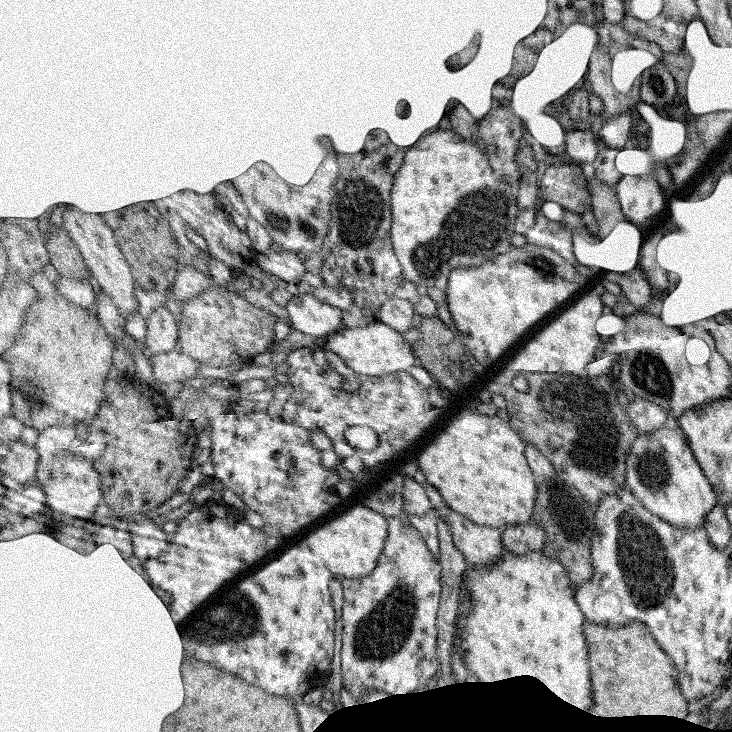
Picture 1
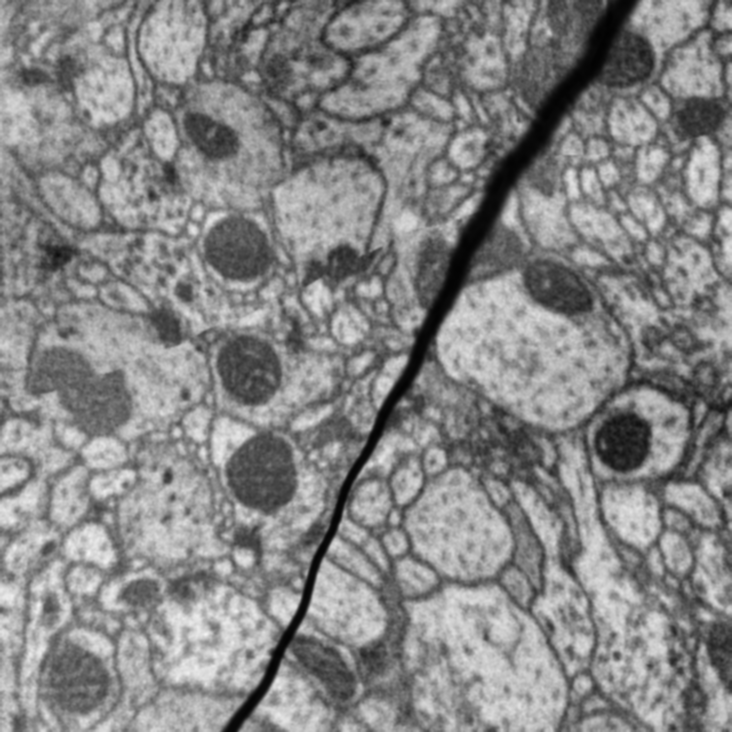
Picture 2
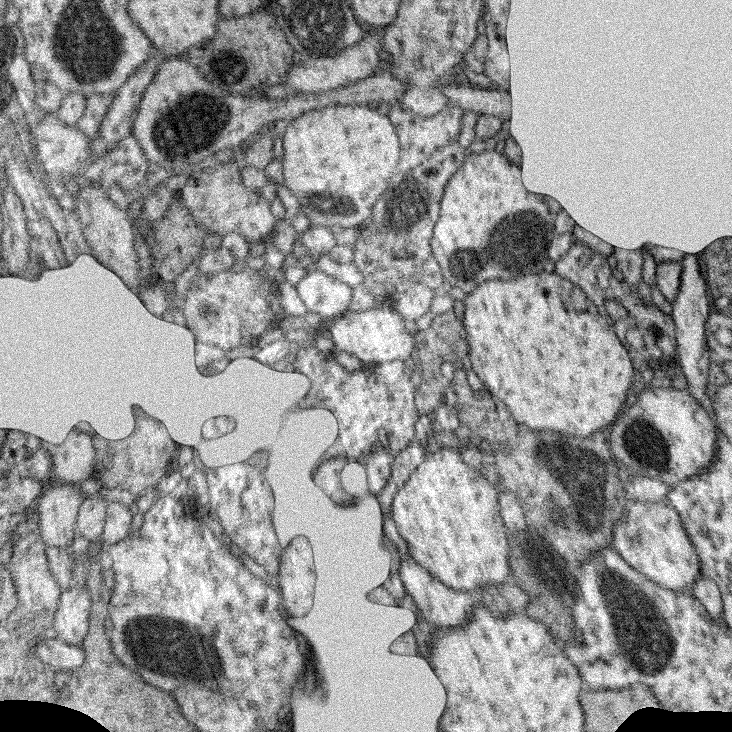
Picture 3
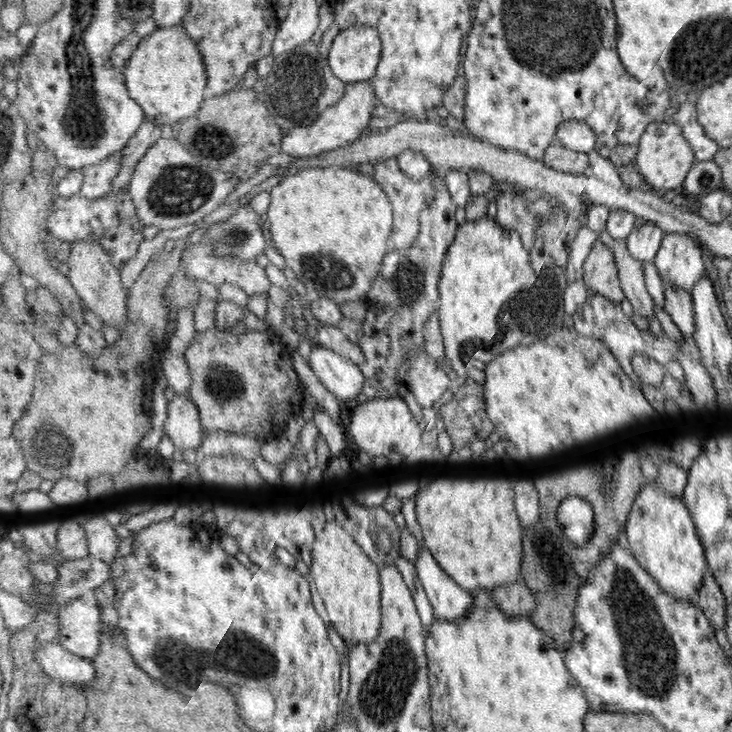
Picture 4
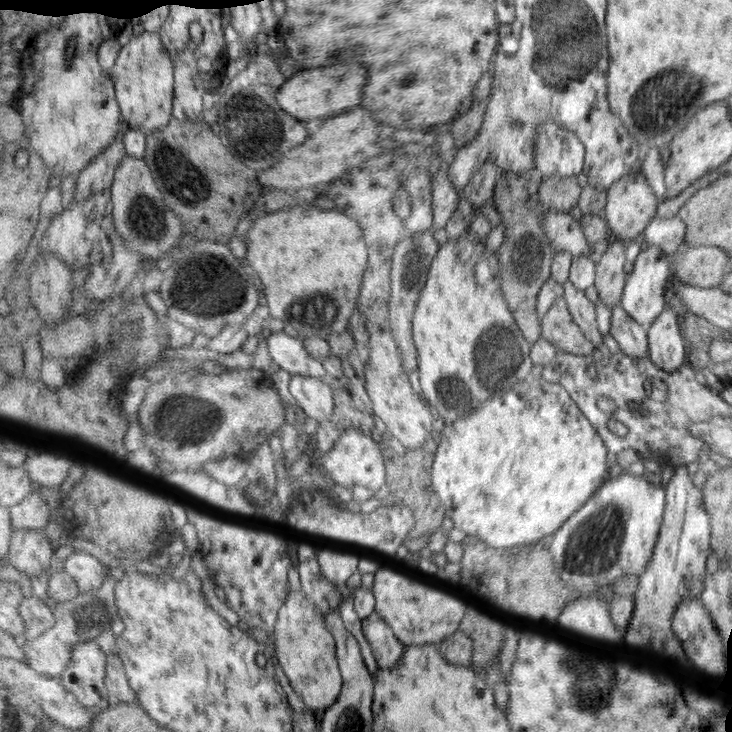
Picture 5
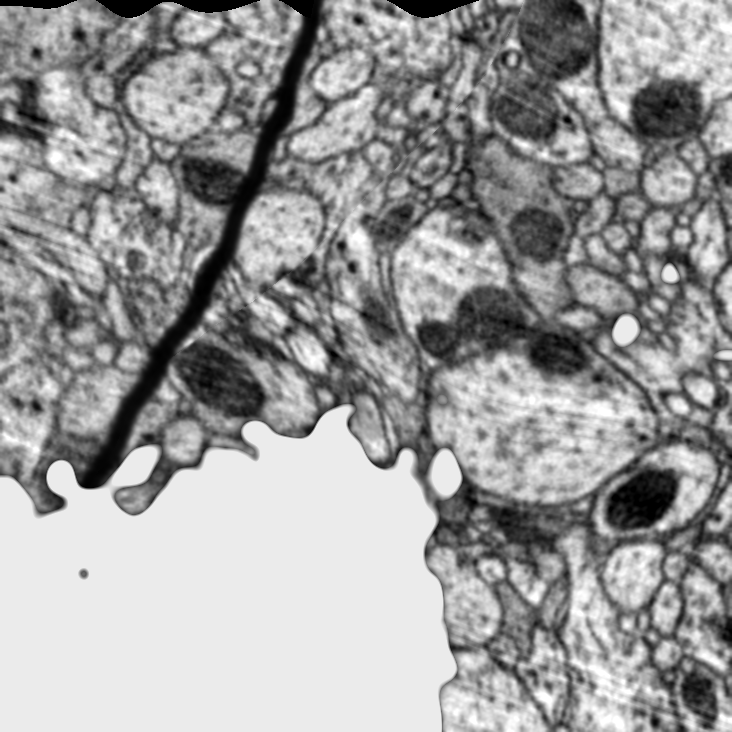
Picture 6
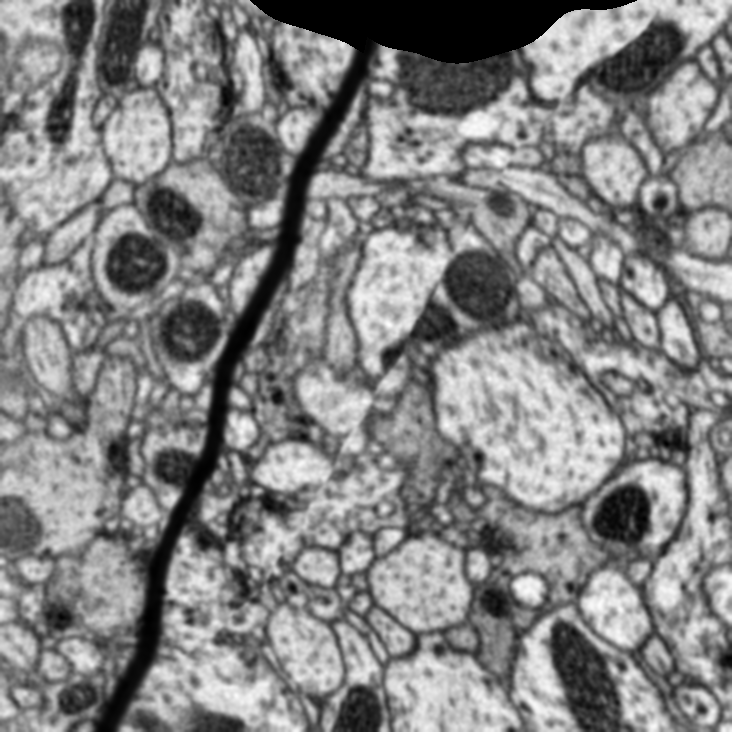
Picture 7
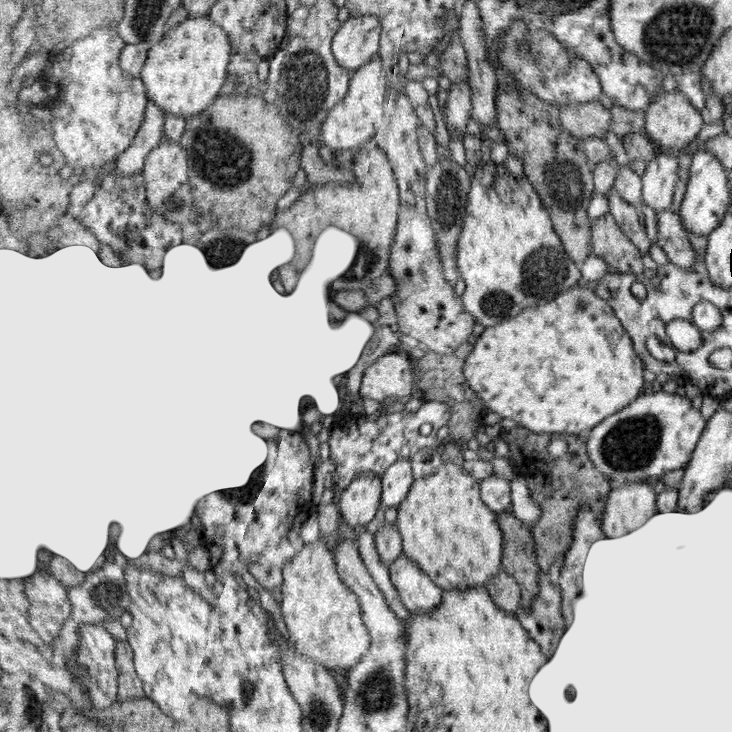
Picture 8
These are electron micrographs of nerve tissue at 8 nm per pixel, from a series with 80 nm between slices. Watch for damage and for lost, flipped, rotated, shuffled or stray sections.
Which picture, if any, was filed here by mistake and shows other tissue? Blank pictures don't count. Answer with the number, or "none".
none

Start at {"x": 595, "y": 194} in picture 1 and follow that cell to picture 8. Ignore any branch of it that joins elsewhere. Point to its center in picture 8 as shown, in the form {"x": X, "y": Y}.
{"x": 628, "y": 215}

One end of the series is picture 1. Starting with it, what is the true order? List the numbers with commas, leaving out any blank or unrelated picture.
1, 3, 4, 7, 5, 8, 6, 2

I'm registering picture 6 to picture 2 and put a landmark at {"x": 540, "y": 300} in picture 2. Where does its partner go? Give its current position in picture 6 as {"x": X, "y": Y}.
{"x": 540, "y": 372}

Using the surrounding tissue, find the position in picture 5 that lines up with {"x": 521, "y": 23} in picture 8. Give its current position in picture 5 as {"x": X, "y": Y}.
{"x": 538, "y": 88}

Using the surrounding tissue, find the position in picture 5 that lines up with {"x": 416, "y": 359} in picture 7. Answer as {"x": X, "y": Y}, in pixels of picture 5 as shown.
{"x": 435, "y": 426}

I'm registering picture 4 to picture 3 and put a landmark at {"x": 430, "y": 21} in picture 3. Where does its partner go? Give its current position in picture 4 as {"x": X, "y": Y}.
{"x": 409, "y": 66}

